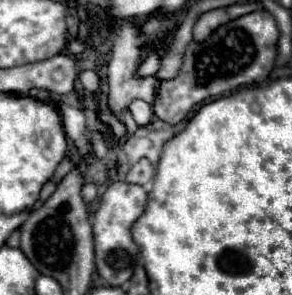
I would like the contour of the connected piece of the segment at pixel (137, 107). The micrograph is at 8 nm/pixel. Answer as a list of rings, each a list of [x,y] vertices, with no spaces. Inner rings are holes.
[[[140,99],[130,103],[130,113],[132,113],[132,119],[138,123],[138,127],[146,127],[154,119],[152,105],[146,101],[140,101]]]

